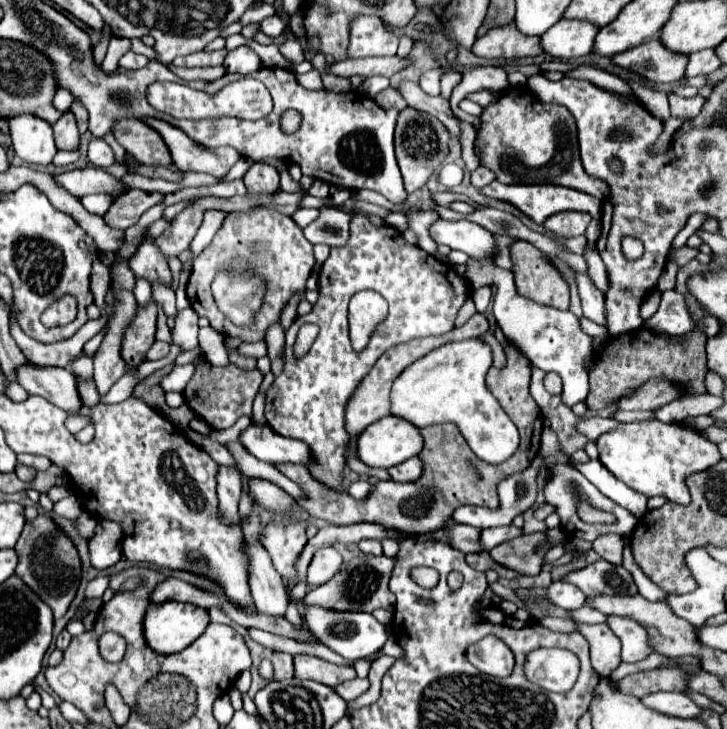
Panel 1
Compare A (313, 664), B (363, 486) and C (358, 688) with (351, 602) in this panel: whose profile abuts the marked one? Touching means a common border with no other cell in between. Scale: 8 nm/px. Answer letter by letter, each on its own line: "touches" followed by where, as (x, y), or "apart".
A: apart
B: apart
C: apart

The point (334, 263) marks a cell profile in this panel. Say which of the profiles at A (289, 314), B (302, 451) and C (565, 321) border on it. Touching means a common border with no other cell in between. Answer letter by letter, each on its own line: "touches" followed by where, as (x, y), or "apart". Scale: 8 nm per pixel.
A: touches (291, 324)
B: touches (294, 437)
C: touches (468, 283)

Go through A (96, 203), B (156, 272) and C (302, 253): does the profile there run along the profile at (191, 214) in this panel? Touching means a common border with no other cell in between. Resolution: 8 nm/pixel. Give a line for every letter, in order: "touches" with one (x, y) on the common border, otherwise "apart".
A: apart
B: touches (160, 248)
C: touches (244, 209)

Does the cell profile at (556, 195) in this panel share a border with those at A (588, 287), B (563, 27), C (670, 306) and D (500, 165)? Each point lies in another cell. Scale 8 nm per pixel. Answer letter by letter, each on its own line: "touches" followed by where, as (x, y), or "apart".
A: apart
B: apart
C: apart
D: touches (552, 184)

